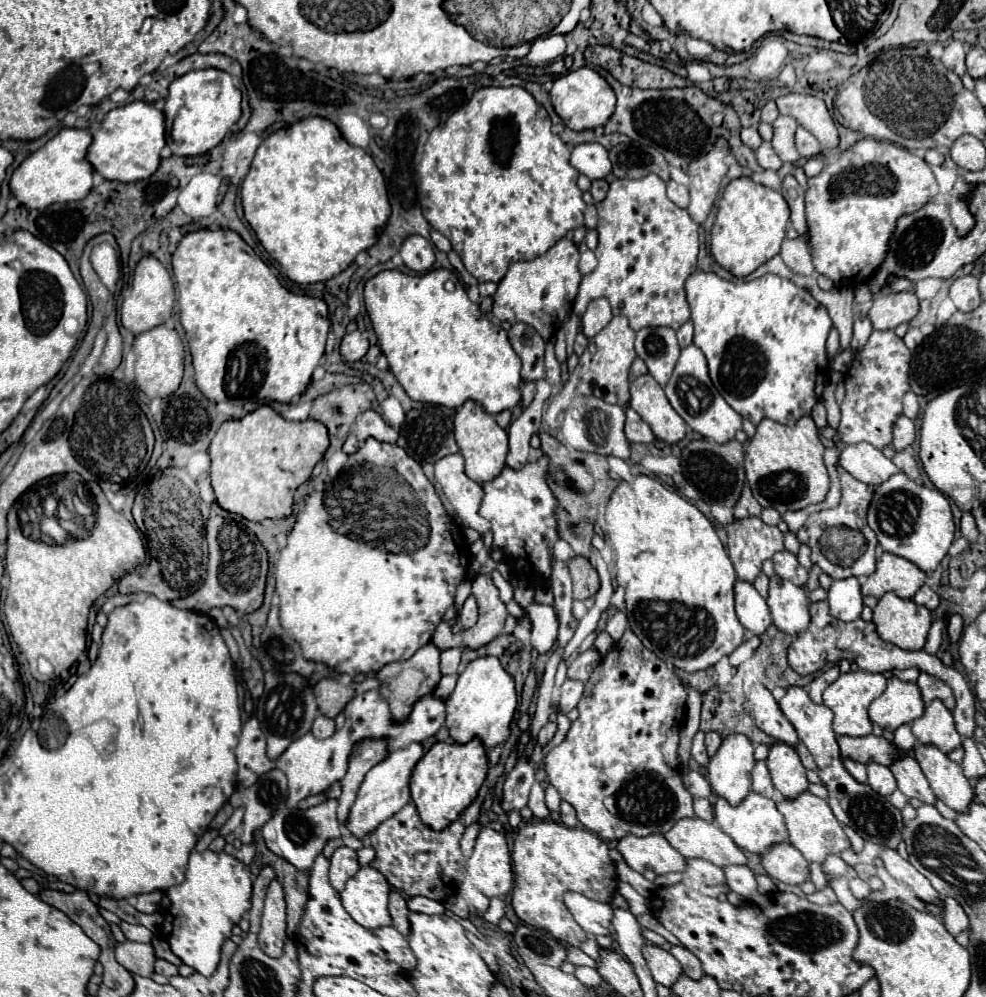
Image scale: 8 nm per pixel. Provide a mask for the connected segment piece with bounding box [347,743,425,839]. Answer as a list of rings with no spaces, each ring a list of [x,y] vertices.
[[[411,743],[411,745],[405,747],[405,749],[397,749],[397,751],[389,753],[389,757],[387,757],[385,761],[377,763],[377,767],[373,767],[373,769],[365,775],[365,779],[363,779],[363,783],[361,783],[361,787],[359,787],[357,799],[355,799],[355,803],[353,803],[353,807],[351,807],[349,821],[347,821],[347,829],[349,829],[355,837],[363,839],[365,833],[373,831],[379,823],[383,823],[385,819],[389,819],[391,815],[395,815],[401,807],[405,807],[405,805],[409,803],[409,799],[411,799],[411,795],[409,795],[411,771],[413,771],[413,767],[417,765],[417,761],[423,757],[423,753],[425,753],[425,751],[423,751],[421,743]]]

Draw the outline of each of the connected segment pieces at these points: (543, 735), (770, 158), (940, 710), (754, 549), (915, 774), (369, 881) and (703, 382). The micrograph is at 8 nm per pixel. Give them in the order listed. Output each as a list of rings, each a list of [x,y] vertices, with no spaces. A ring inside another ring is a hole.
[[[549,721],[549,723],[539,731],[539,735],[537,735],[539,745],[547,745],[547,743],[553,739],[555,731],[557,731],[557,723],[551,723],[551,721]]]
[[[763,141],[761,143],[761,147],[755,151],[755,155],[757,155],[757,161],[759,161],[759,165],[763,167],[763,169],[773,169],[773,171],[777,171],[777,169],[781,169],[781,159],[777,157],[777,153],[773,151],[773,145],[769,143],[769,141]]]
[[[935,699],[925,707],[925,713],[911,723],[911,729],[921,743],[935,745],[943,753],[949,753],[961,747],[961,741],[963,741],[955,729],[951,711],[939,699]]]
[[[759,517],[735,519],[727,527],[727,553],[733,561],[737,577],[753,583],[761,573],[765,559],[783,551],[783,533],[777,527],[765,525]]]
[[[903,755],[897,763],[889,767],[897,779],[897,787],[907,795],[907,797],[917,797],[923,803],[933,805],[937,801],[933,789],[929,787],[919,763],[911,755]]]
[[[371,865],[361,867],[341,891],[341,903],[345,911],[363,927],[375,929],[391,925],[391,915],[387,909],[391,885],[387,879]]]
[[[689,345],[681,351],[681,357],[677,361],[677,367],[673,371],[673,379],[665,385],[665,393],[673,409],[683,417],[683,421],[697,433],[701,433],[705,439],[713,439],[717,443],[727,443],[735,437],[735,431],[741,429],[741,415],[735,413],[727,401],[721,397],[721,393],[715,389],[715,385],[709,379],[707,371],[707,359],[703,351],[695,345]]]

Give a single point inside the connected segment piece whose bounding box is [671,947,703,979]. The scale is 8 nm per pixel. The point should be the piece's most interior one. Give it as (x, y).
(691, 965)

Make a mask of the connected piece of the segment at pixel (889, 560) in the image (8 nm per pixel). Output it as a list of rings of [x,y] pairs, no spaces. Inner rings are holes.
[[[883,553],[877,559],[875,573],[865,577],[861,585],[861,593],[879,599],[887,591],[893,591],[901,599],[911,599],[925,583],[925,577],[927,575],[911,561],[893,553]]]

